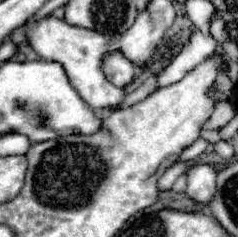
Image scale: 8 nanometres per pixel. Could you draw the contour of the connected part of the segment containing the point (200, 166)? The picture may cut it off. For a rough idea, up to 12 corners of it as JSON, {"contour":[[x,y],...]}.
{"contour":[[203,162],[187,168],[187,196],[207,204],[215,168]]}

